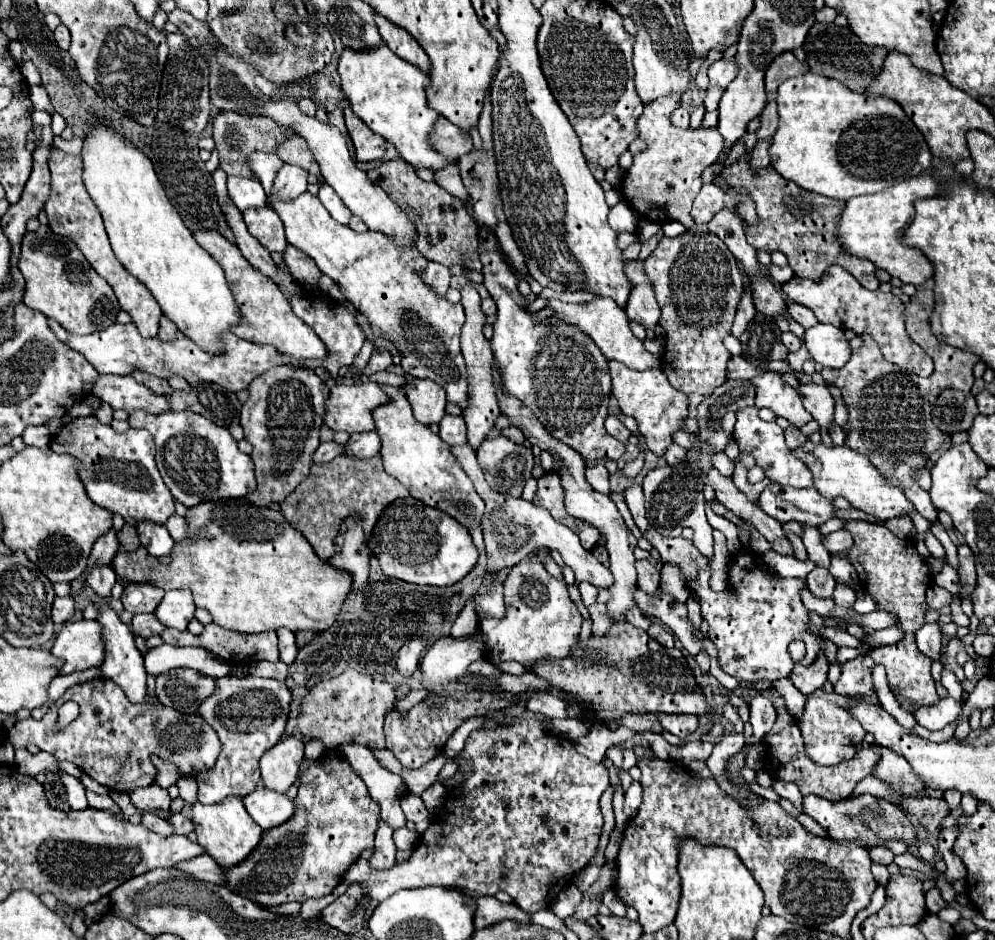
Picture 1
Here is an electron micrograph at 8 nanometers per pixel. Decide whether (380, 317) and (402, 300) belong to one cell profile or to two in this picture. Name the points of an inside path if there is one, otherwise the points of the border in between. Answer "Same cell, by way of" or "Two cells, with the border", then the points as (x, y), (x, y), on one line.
Same cell, by way of (393, 312)

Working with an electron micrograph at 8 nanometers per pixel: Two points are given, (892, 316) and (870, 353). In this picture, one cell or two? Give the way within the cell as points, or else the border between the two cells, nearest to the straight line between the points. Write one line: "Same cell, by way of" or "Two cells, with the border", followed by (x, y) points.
Two cells, with the border (861, 336), (864, 334), (871, 336), (879, 344), (883, 357), (889, 363), (894, 363), (906, 369), (906, 372), (914, 373), (920, 377)

